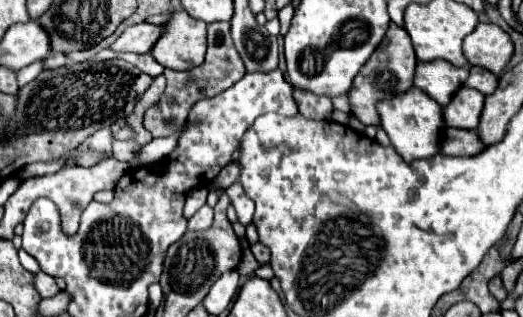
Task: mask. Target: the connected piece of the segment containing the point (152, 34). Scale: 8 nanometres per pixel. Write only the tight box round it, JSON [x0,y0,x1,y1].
[111,22,163,52]

